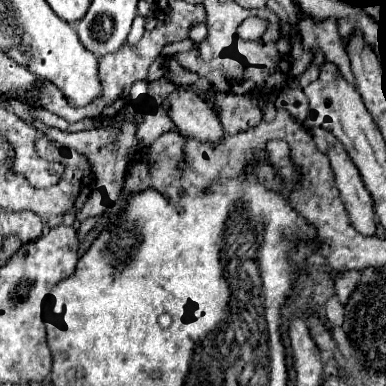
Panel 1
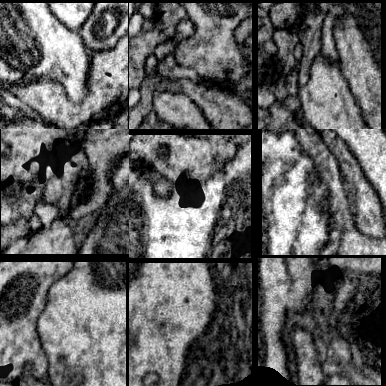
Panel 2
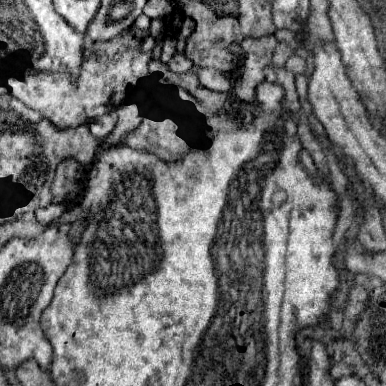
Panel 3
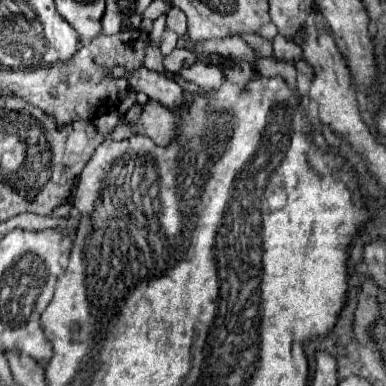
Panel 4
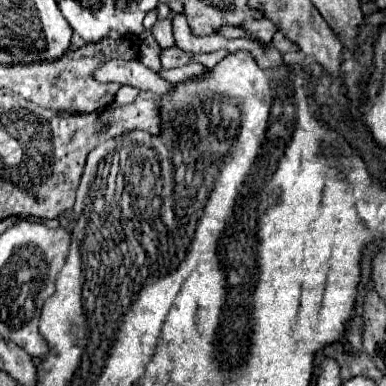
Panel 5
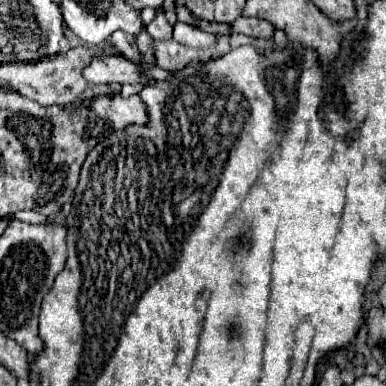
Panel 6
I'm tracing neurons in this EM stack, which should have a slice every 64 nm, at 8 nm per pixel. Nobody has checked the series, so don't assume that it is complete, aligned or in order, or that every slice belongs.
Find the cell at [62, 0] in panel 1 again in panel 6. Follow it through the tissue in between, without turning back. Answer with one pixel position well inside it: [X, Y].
[93, 10]

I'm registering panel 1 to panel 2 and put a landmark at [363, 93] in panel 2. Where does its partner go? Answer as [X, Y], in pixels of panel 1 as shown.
[368, 91]

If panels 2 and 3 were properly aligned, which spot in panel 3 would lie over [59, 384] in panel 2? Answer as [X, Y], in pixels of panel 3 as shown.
[62, 380]

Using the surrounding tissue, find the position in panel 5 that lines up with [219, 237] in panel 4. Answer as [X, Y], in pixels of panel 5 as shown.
[219, 237]

